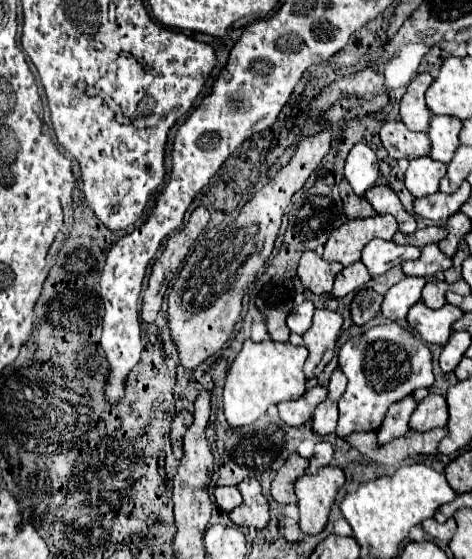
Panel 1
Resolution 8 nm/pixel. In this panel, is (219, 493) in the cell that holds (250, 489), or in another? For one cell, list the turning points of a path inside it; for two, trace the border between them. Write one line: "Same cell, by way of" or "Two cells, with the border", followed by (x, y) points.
Two cells, with the border (228, 512), (230, 512), (231, 509), (237, 508), (239, 506), (239, 503), (243, 502), (242, 495), (240, 494), (240, 491), (238, 490), (237, 486)

